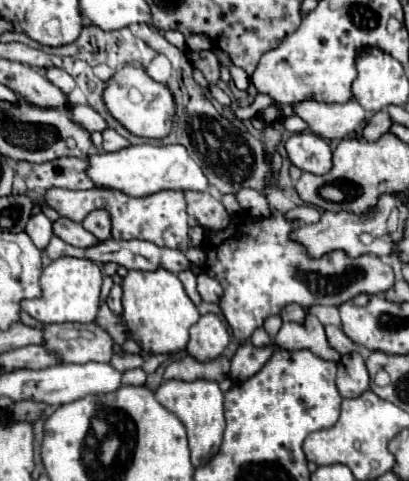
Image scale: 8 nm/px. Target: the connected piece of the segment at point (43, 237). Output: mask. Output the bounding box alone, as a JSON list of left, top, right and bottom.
[26,212,52,250]

